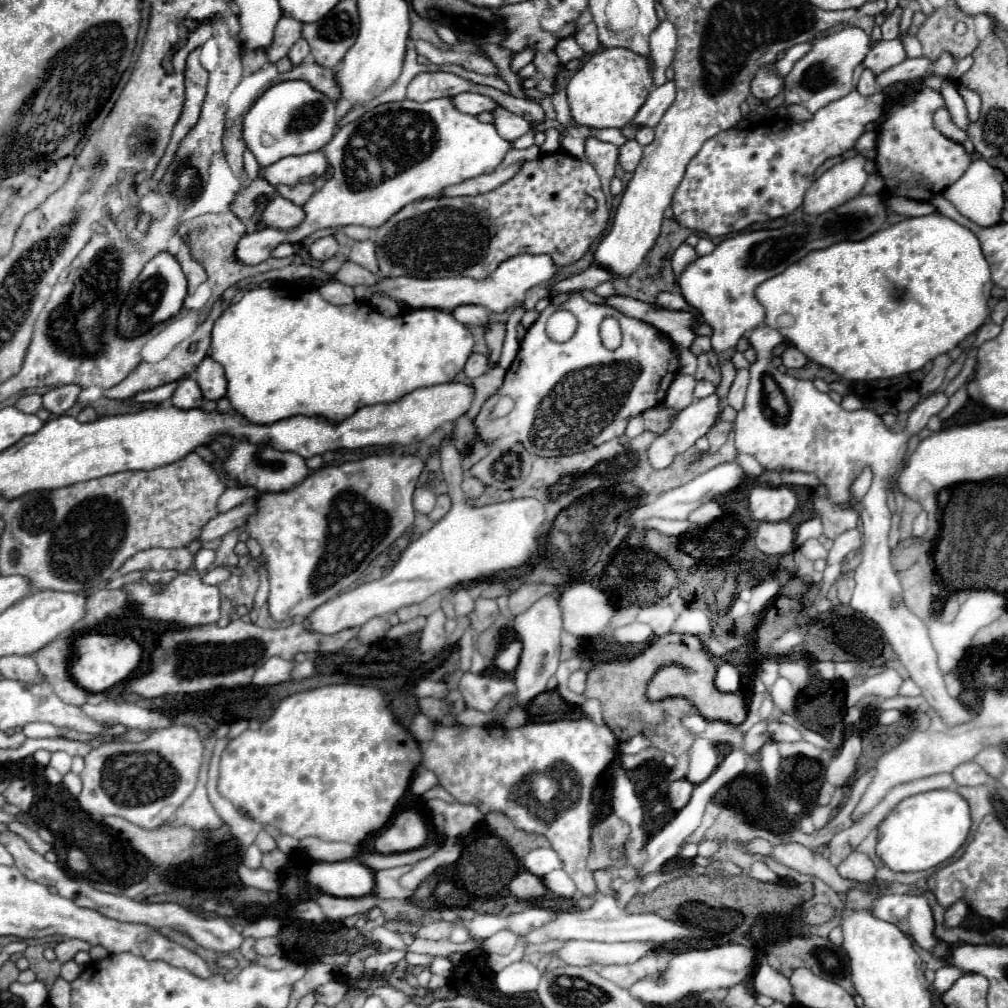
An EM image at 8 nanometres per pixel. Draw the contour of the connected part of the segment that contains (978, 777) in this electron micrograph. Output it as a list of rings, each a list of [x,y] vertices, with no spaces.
[[[963,763],[953,771],[953,779],[957,785],[983,785],[989,775],[977,763]]]

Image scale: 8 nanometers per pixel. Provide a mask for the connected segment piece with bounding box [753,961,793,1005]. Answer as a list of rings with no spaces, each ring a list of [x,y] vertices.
[[[761,961],[757,967],[757,973],[753,977],[753,987],[757,993],[769,995],[775,1001],[781,1001],[785,1005],[793,1005],[793,997],[787,995],[787,991],[785,991],[787,981],[789,981],[787,977],[777,975],[777,971],[773,971],[773,967],[769,967],[765,961]]]

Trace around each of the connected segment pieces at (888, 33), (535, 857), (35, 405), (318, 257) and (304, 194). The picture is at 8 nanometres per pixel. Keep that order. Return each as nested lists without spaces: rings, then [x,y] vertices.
[[[897,7],[881,25],[883,39],[897,39],[899,37],[899,19],[901,19],[901,7]]]
[[[533,849],[523,857],[523,865],[537,877],[545,877],[553,869],[561,869],[563,863],[553,849]]]
[[[23,395],[17,401],[17,409],[25,411],[25,413],[37,413],[43,407],[43,399],[41,395]]]
[[[323,237],[323,239],[317,239],[317,241],[313,241],[309,245],[309,255],[311,255],[311,259],[323,263],[323,261],[327,261],[327,259],[331,259],[335,255],[337,247],[339,245],[337,245],[335,237]]]
[[[301,183],[301,185],[293,185],[293,187],[281,185],[281,187],[275,187],[275,189],[281,197],[293,201],[295,205],[303,205],[309,199],[309,195],[313,195],[313,191],[315,191],[315,187],[311,183]]]

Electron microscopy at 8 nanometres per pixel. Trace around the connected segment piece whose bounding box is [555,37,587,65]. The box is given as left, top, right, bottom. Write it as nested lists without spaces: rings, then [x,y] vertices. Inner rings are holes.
[[[567,37],[567,39],[561,39],[559,43],[557,43],[557,47],[555,47],[555,53],[557,53],[557,57],[559,57],[559,61],[565,65],[567,61],[571,61],[571,59],[583,59],[587,53],[575,43],[575,39],[573,37]]]

